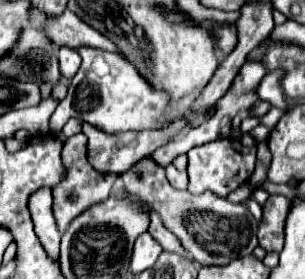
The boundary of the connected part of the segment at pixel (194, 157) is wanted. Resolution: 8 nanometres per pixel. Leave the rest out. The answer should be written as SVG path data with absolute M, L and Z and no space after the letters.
M219 138L217 142L195 146L193 150L189 150L187 156L189 156L187 190L191 194L201 194L205 190L211 190L217 196L227 196L231 190L235 190L237 186L247 182L255 168L255 148L245 148L235 138Z

